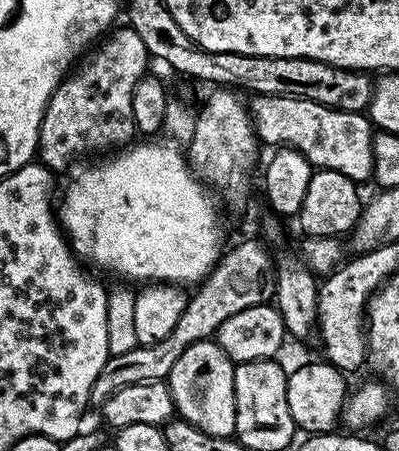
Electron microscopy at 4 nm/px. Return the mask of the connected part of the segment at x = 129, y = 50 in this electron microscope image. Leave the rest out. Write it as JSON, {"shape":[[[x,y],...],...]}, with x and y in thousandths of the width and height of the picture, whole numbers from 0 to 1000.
{"shape":[[[293,62],[203,126],[193,149],[148,182],[110,244],[90,346],[138,384],[160,379],[185,346],[263,339],[323,322],[338,308],[331,213],[351,173],[368,166],[366,140],[378,140],[381,126],[366,115],[361,84],[351,84],[341,64]]]}

